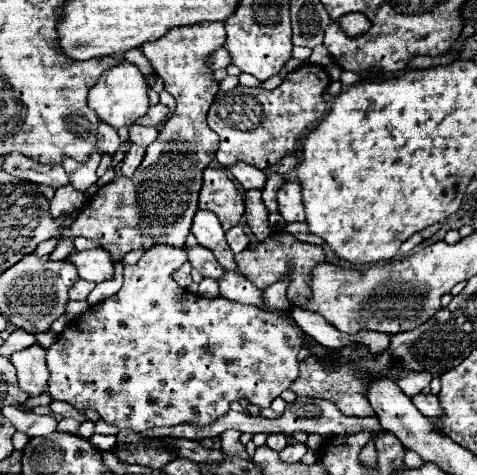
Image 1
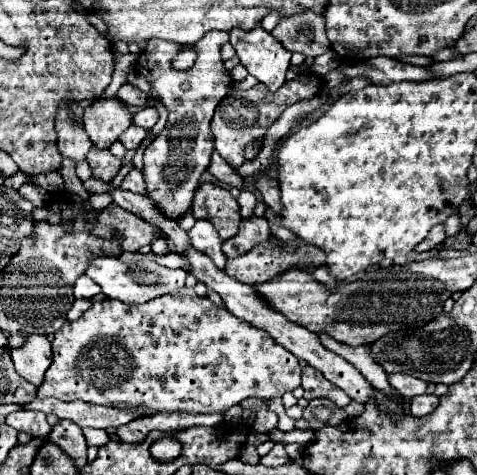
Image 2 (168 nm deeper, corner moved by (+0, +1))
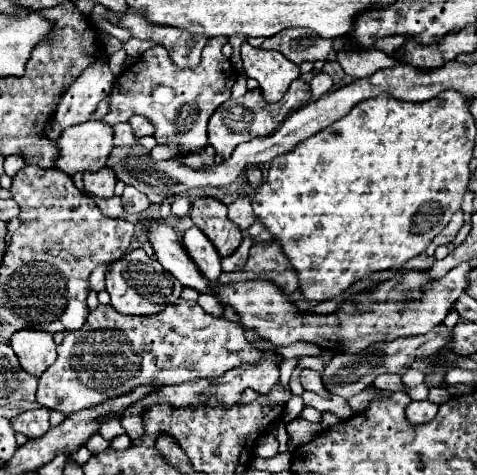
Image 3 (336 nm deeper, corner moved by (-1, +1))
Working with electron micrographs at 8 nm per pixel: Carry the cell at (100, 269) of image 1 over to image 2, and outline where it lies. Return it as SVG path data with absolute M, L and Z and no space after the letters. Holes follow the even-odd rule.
M113 256L93 258L85 274L101 286L101 290L107 298L117 298L117 300L131 302L131 304L147 302L151 298L157 298L159 294L173 292L175 288L181 288L185 284L185 270L169 270L151 260L141 262L141 264L121 264Z

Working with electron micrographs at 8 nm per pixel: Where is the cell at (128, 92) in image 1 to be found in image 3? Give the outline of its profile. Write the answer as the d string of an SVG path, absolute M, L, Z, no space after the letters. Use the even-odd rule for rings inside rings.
M82 122L62 130L56 140L56 170L74 176L76 172L98 172L110 156L112 126L102 122Z

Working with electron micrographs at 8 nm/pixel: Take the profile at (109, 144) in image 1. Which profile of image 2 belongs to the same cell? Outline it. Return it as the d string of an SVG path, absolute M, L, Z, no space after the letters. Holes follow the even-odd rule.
M91 148L87 154L87 162L93 168L93 176L95 178L103 178L103 180L113 180L113 176L119 172L121 168L121 160L117 156L113 156L107 148Z

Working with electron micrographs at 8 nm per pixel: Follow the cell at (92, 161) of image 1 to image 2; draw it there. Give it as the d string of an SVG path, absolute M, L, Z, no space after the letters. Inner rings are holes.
M83 100L83 102L75 102L75 104L63 104L57 120L55 120L55 128L57 128L57 148L61 158L69 158L75 164L87 158L87 152L91 148L91 140L87 138L87 132L83 130L81 124L81 116L83 116L83 108L89 106L93 100Z

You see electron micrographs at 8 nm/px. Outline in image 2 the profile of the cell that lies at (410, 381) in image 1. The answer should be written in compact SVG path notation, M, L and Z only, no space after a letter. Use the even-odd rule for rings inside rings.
M393 374L393 376L389 376L389 384L391 384L401 396L405 396L407 400L409 400L411 396L423 394L423 392L427 390L427 382L417 380L417 378L413 378L413 376L403 376L403 374Z

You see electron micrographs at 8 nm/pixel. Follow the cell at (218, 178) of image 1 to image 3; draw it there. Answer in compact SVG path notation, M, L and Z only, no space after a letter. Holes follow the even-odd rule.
M198 198L190 208L190 218L220 256L230 256L242 242L242 232L226 218L226 206L214 198Z

